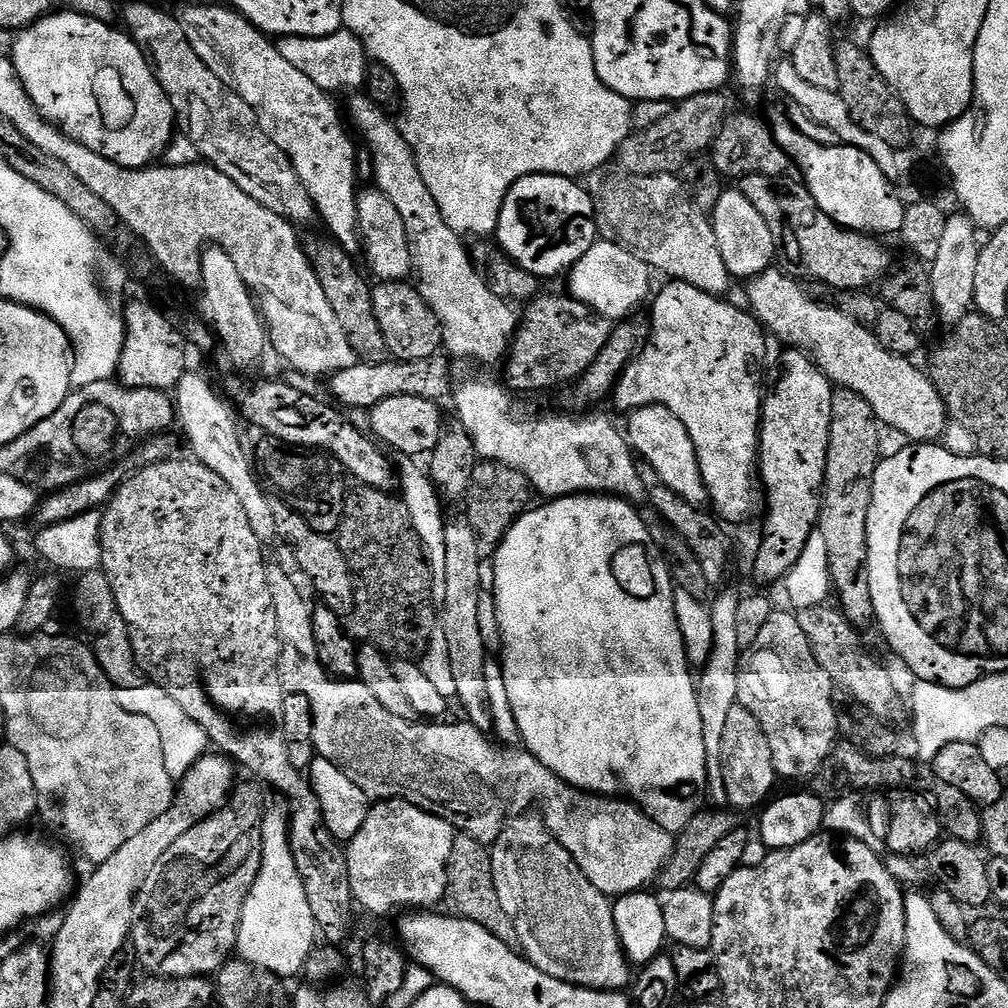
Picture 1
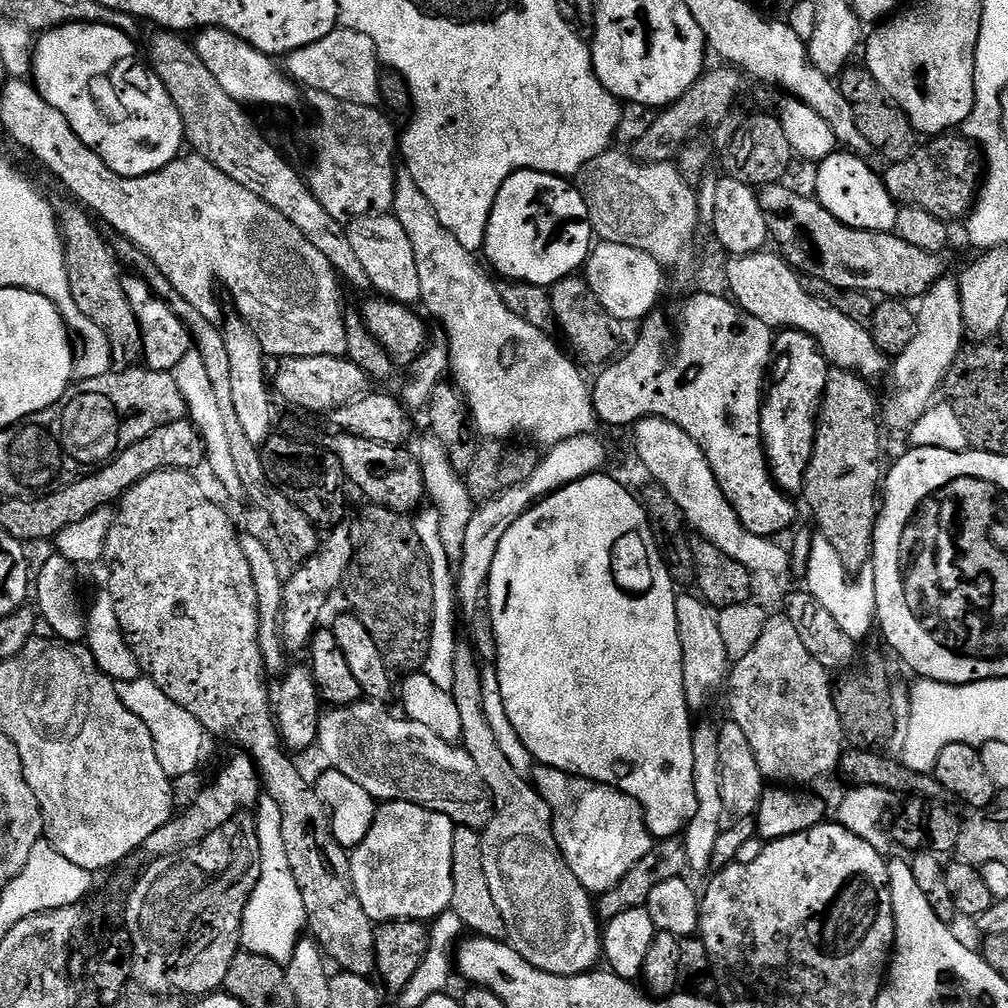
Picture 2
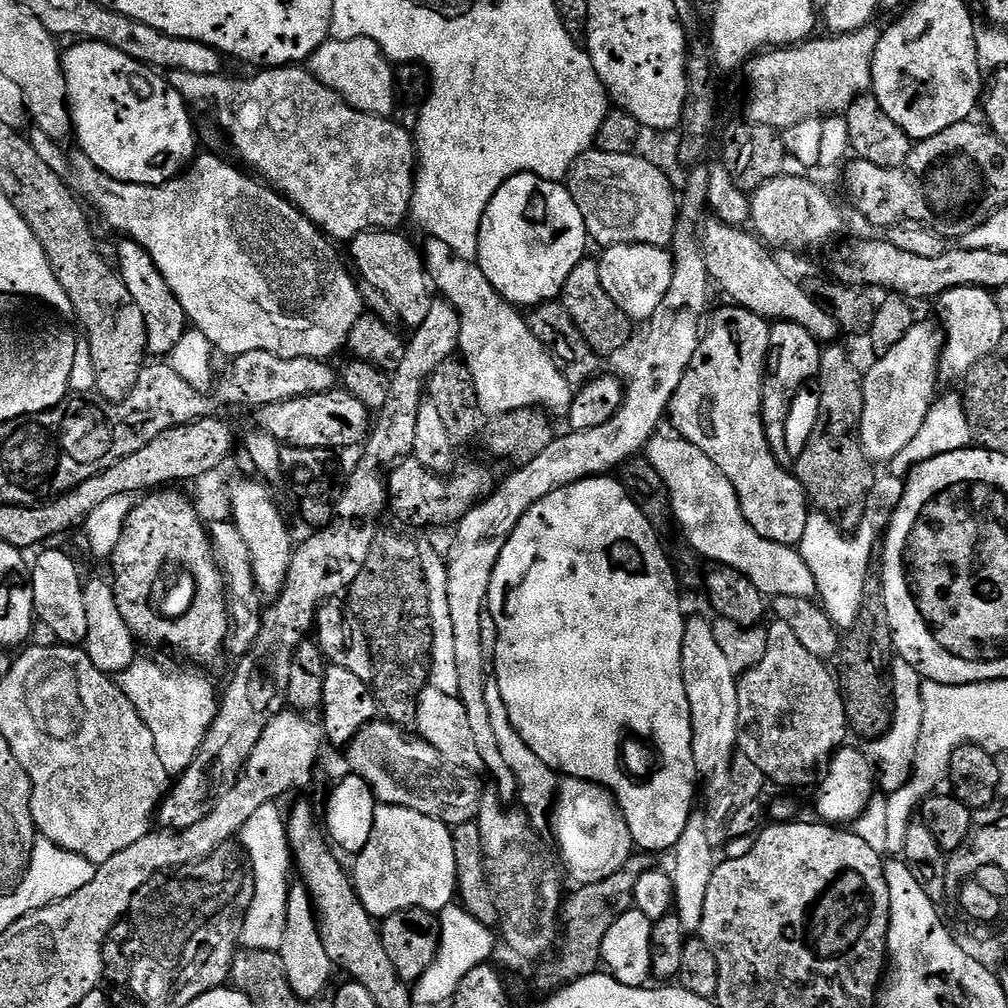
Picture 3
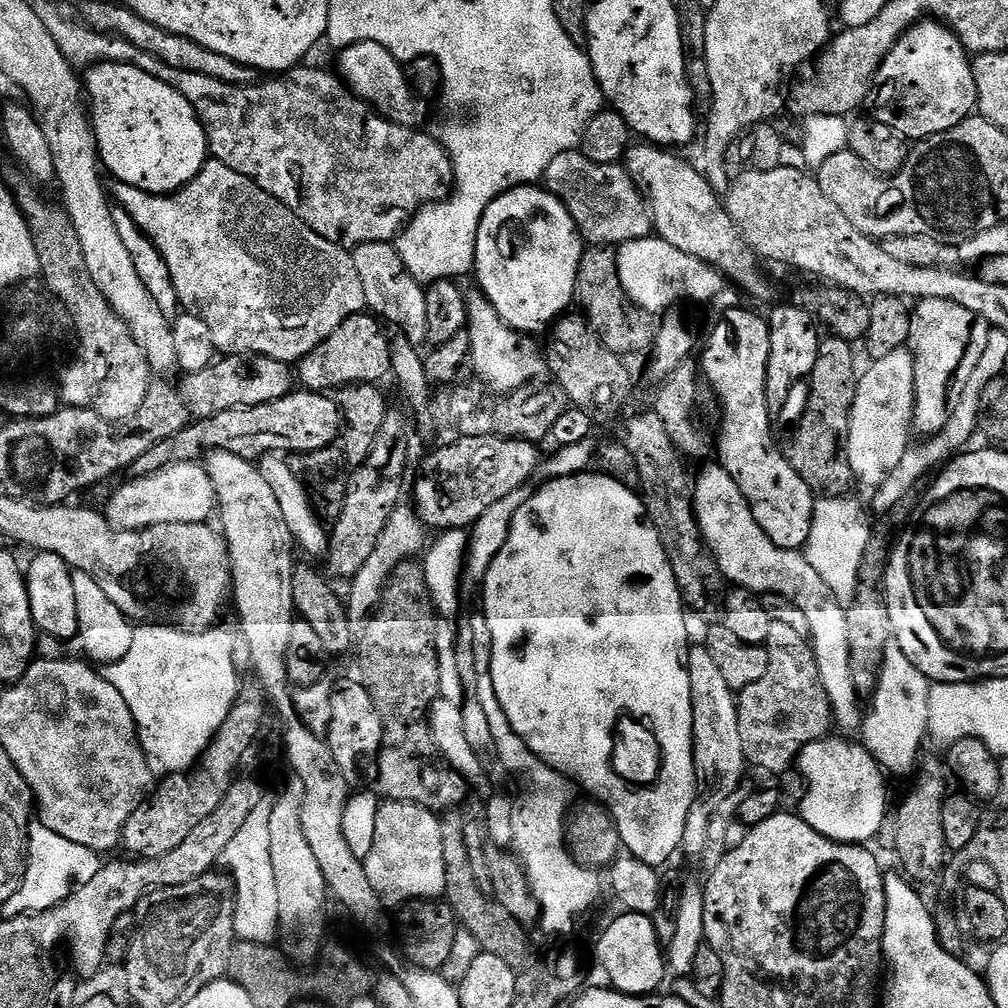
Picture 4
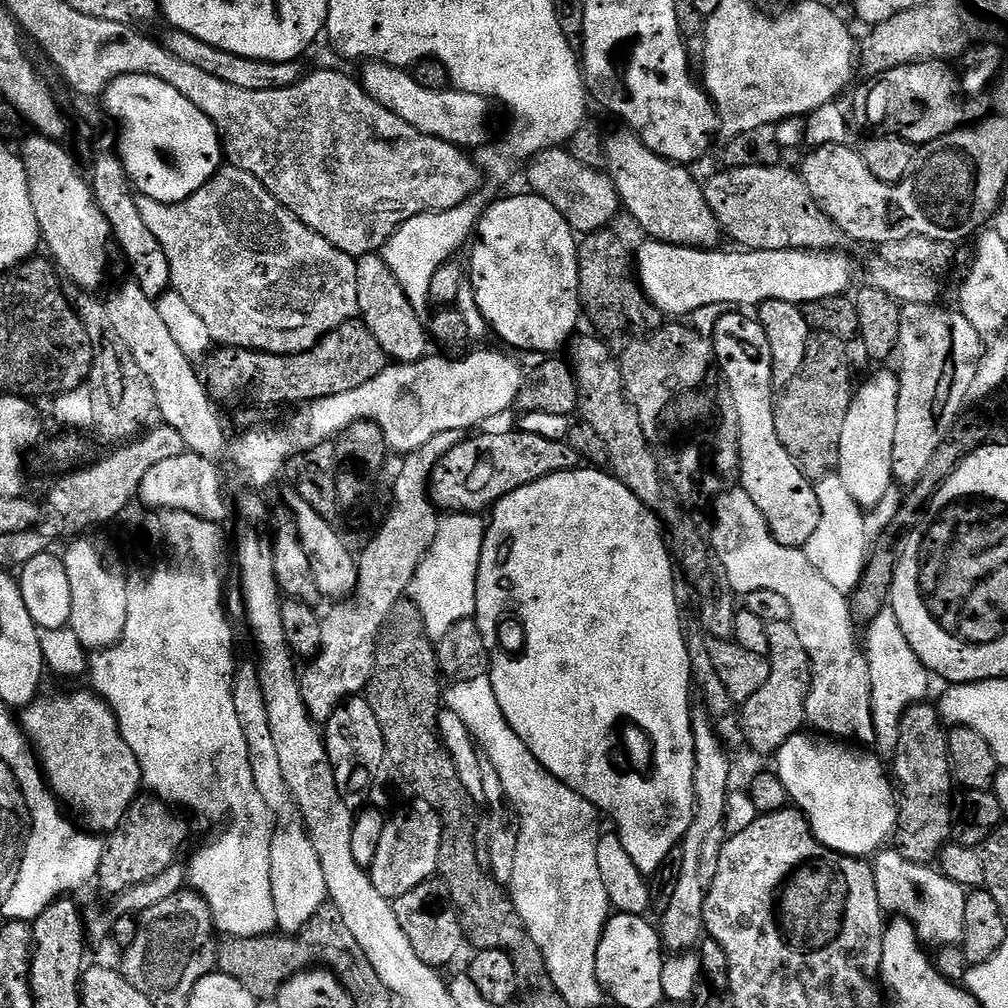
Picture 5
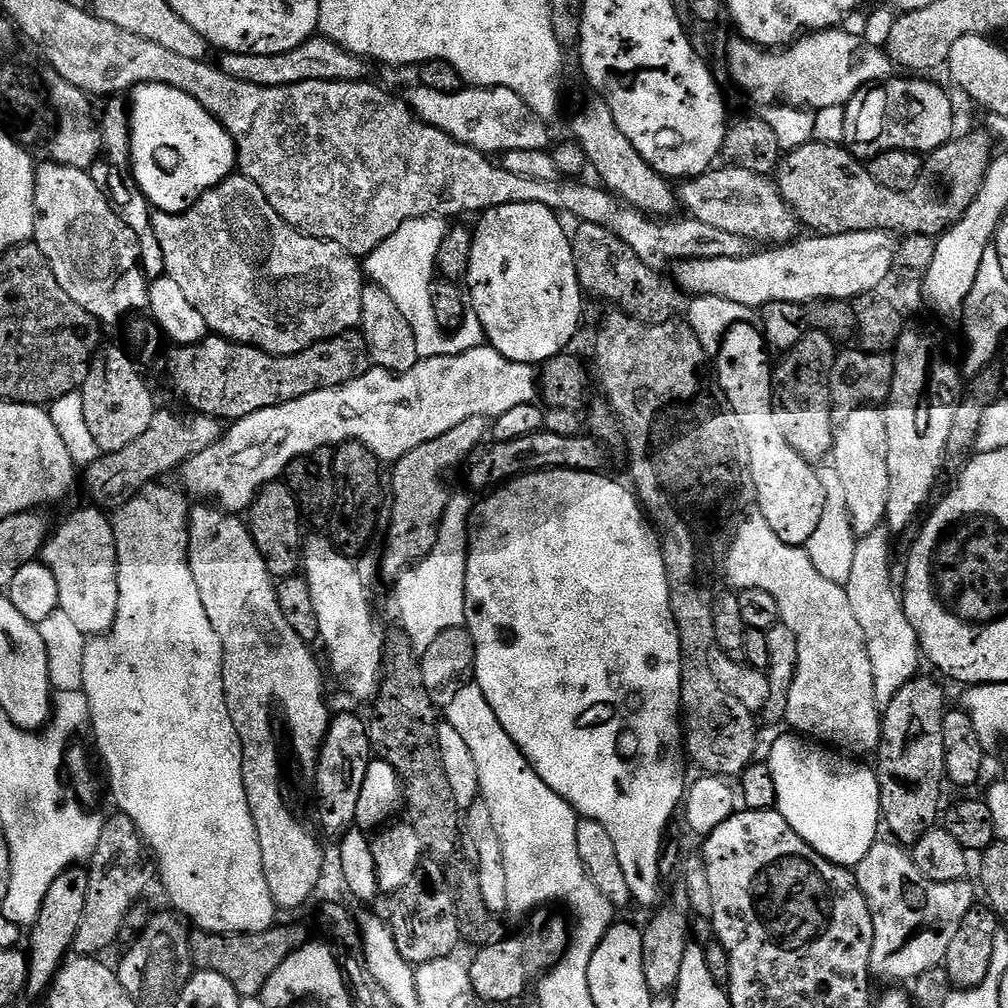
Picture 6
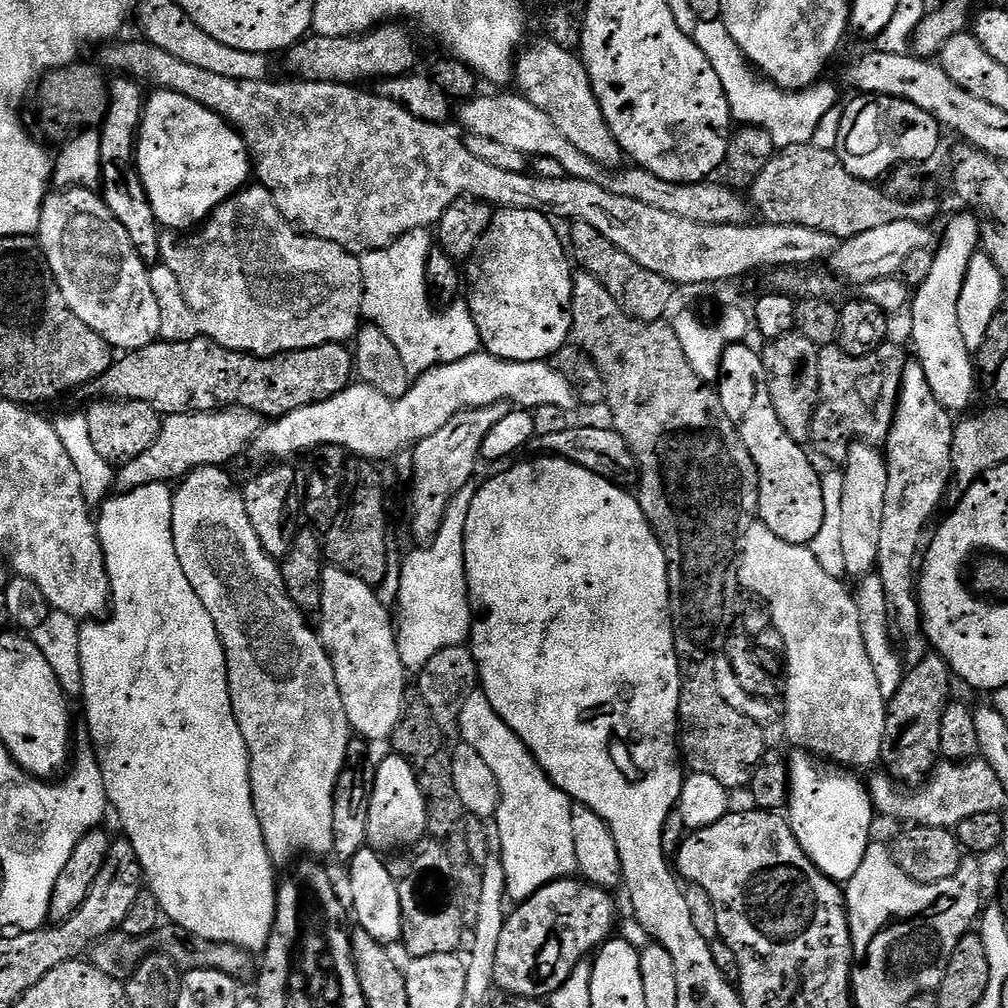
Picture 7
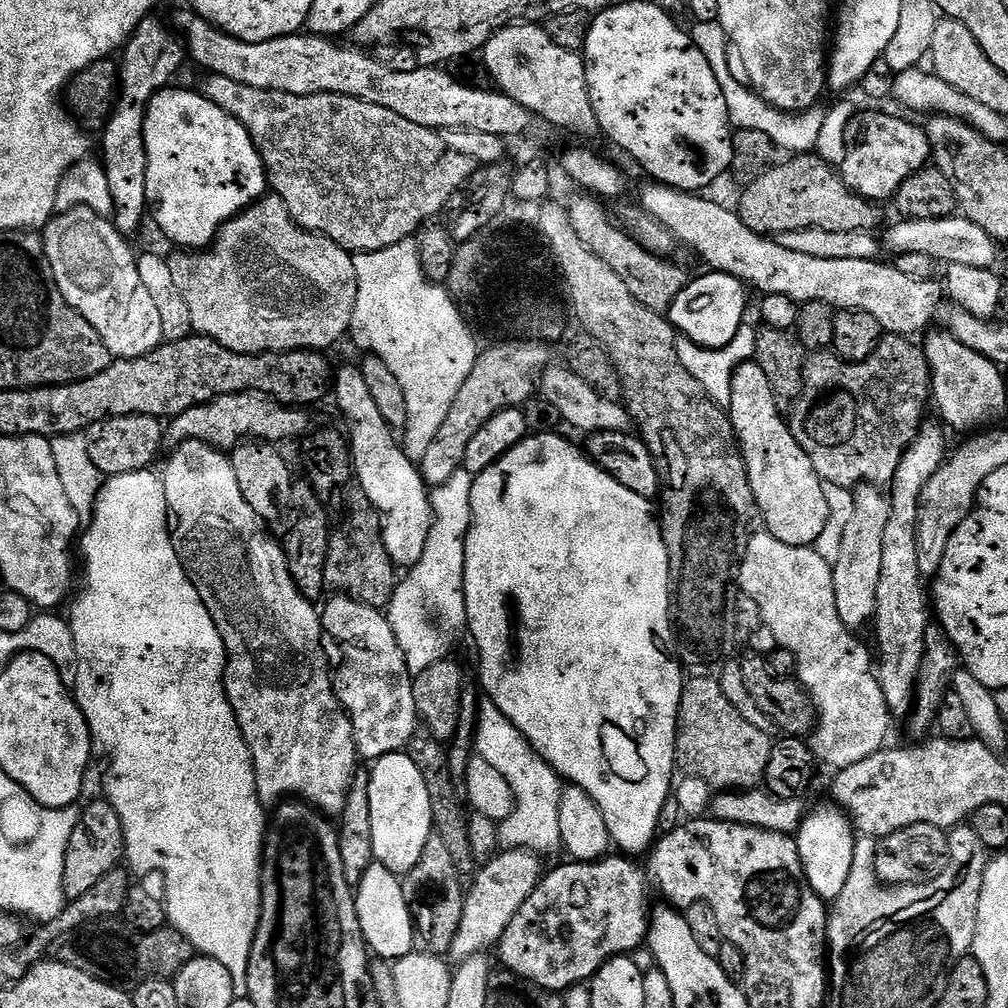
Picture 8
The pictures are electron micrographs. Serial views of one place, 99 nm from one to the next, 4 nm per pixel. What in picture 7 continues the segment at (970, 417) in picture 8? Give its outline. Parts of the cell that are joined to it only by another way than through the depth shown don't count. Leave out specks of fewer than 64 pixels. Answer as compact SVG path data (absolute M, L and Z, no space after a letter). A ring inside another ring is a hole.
M975 215L956 216L944 228L944 237L939 237L934 252L934 266L926 274L926 282L915 289L910 300L912 310L912 344L916 347L915 359L919 360L930 382L934 398L953 414L959 414L963 408L972 404L976 396L978 373L974 356L962 338L958 326L958 298L966 280L967 267L973 255L981 247L980 222ZM940 244L940 249L939 249Z

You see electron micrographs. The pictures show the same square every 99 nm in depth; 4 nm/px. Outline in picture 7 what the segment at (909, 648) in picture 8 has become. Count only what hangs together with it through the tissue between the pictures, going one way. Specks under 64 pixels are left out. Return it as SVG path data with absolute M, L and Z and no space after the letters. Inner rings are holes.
M909 359L904 365L900 402L896 406L896 417L886 441L888 485L886 506L882 506L882 531L874 569L875 575L882 580L891 627L897 637L919 637L922 632L916 565L922 548L920 535L923 534L928 519L935 514L936 507L952 480L953 427L953 413L934 398L919 360Z

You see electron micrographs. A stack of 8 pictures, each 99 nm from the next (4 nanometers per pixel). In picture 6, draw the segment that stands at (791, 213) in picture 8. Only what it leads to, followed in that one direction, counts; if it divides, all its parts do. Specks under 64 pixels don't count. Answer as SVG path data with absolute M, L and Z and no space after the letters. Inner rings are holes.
M987 131L972 132L969 136L957 135L941 148L935 148L927 153L924 169L920 171L918 182L910 186L910 190L886 190L868 173L867 167L857 160L847 147L839 143L813 142L796 148L781 159L774 180L780 189L782 198L796 212L796 217L805 229L825 236L850 234L851 232L891 232L906 236L934 236L941 237L948 229L953 228L970 210L978 190L988 173L988 166L994 159L992 144L994 140Z

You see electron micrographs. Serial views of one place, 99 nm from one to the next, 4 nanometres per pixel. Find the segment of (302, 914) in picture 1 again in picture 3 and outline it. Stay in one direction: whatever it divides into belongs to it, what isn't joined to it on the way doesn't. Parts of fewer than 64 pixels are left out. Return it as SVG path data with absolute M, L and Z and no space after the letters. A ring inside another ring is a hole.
M279 803L267 804L246 822L243 832L238 840L245 852L248 860L252 863L252 873L254 874L254 902L250 902L250 910L244 919L244 930L242 933L242 944L245 948L254 950L266 950L267 952L279 952L282 946L282 934L286 934L286 902L288 901L288 890L290 879L288 871L291 873L294 868L294 857L292 849L288 846L288 826L285 813L280 813Z

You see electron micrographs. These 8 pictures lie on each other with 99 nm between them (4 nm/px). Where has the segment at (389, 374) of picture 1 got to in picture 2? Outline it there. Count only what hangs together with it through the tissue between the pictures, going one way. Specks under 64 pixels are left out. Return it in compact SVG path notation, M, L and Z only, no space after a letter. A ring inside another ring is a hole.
M285 356L277 364L276 373L270 376L275 395L308 412L331 414L370 392L368 375L343 356Z

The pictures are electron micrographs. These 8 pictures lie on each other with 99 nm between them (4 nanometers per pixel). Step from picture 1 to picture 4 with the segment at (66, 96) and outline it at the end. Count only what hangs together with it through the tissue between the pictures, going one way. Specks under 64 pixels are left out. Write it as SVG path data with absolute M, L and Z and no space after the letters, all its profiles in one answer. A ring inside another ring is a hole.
M93 64L86 72L86 100L90 105L92 129L100 151L100 162L116 175L121 184L129 184L143 192L163 196L186 186L210 159L208 136L190 102L166 82L146 74L133 64Z

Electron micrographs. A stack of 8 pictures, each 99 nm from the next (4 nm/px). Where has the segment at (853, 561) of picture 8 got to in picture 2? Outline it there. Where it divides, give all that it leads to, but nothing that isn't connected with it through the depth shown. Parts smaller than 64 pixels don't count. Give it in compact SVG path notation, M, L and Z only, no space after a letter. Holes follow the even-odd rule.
M945 278L939 280L928 293L922 297L916 312L916 333L914 342L906 346L899 356L895 357L890 364L890 377L892 376L892 397L882 404L882 420L885 425L892 428L912 429L913 426L931 408L937 399L936 391L939 393L944 387L944 379L957 354L965 347L966 329L964 326L964 315L962 314L962 298L960 297L960 286L955 279Z

